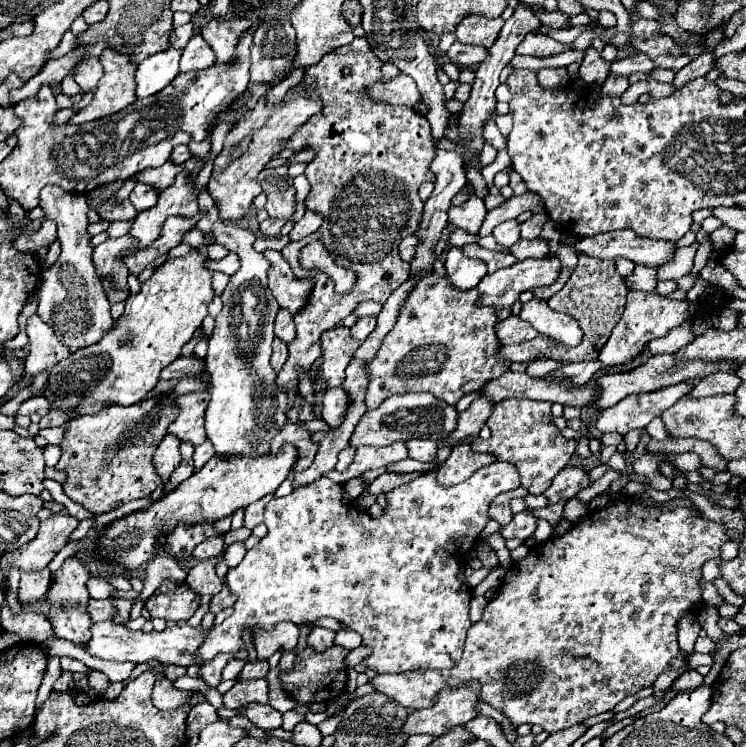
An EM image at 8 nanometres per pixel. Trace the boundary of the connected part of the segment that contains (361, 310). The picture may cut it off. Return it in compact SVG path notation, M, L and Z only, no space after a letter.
M370 300L360 303L352 313L358 316L377 316L381 310L382 304Z

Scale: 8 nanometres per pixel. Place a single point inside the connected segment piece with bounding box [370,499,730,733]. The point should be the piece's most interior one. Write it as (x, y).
(592, 617)

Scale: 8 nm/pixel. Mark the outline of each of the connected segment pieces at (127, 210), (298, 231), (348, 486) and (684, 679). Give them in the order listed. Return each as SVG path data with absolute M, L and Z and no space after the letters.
M126 199L122 203L116 203L116 207L112 211L104 211L100 213L100 217L104 221L128 221L128 219L134 219L136 217L136 209L134 205Z
M306 211L306 215L294 225L294 229L292 229L292 233L290 233L290 239L292 239L292 241L298 241L298 239L302 239L302 237L312 235L312 233L320 227L320 223L322 223L322 217L320 217L318 213Z
M356 477L348 480L342 488L351 499L355 499L361 495L365 487L366 483L364 480Z
M686 671L686 673L672 685L672 689L674 689L674 691L692 689L692 687L698 687L698 685L702 685L702 683L704 683L704 679L702 679L702 675L700 675L698 671Z

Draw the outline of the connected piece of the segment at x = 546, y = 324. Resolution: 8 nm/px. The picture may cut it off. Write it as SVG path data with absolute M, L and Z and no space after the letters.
M532 299L522 305L520 319L532 323L532 327L542 329L542 335L560 341L564 345L578 345L582 341L582 329L574 323L572 317L552 311L548 303Z

